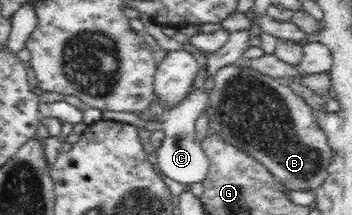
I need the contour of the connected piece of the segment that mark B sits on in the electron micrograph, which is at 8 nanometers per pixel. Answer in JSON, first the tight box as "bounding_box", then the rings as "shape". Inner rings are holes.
{"bounding_box":[205,63,332,191],"shape":[[[234,63],[224,64],[220,69],[217,69],[217,72],[213,77],[214,87],[212,87],[212,91],[210,91],[208,103],[205,107],[205,115],[208,116],[208,132],[218,132],[226,143],[240,148],[254,159],[257,159],[262,165],[265,165],[289,191],[304,191],[305,189],[314,191],[316,188],[319,188],[328,177],[327,167],[332,159],[332,148],[331,144],[328,143],[326,134],[320,129],[318,122],[314,120],[311,107],[305,102],[305,100],[294,93],[290,87],[284,85],[281,78],[273,78],[264,75],[264,73],[252,69],[250,66],[236,66]]]}

